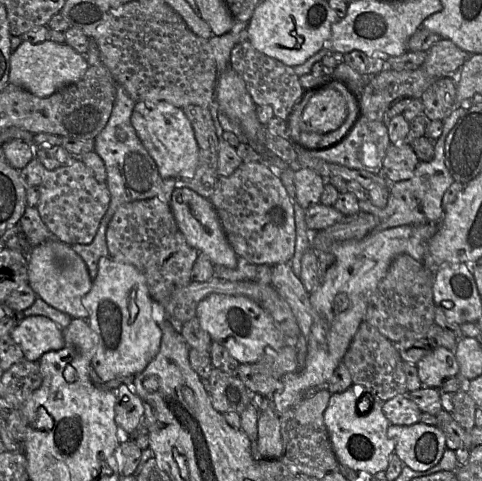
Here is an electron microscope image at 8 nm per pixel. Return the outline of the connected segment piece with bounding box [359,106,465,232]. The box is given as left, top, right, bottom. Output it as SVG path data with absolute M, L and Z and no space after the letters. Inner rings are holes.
M456 106L444 119L440 137L434 141L434 156L431 161L420 161L413 176L404 181L394 182L389 189L388 203L385 207L375 206L370 200L359 200L360 212L373 214L379 223L373 232L403 225L419 225L439 222L444 215L442 198L448 187L454 182L452 175L445 165L445 141L450 130L465 111L465 106Z

